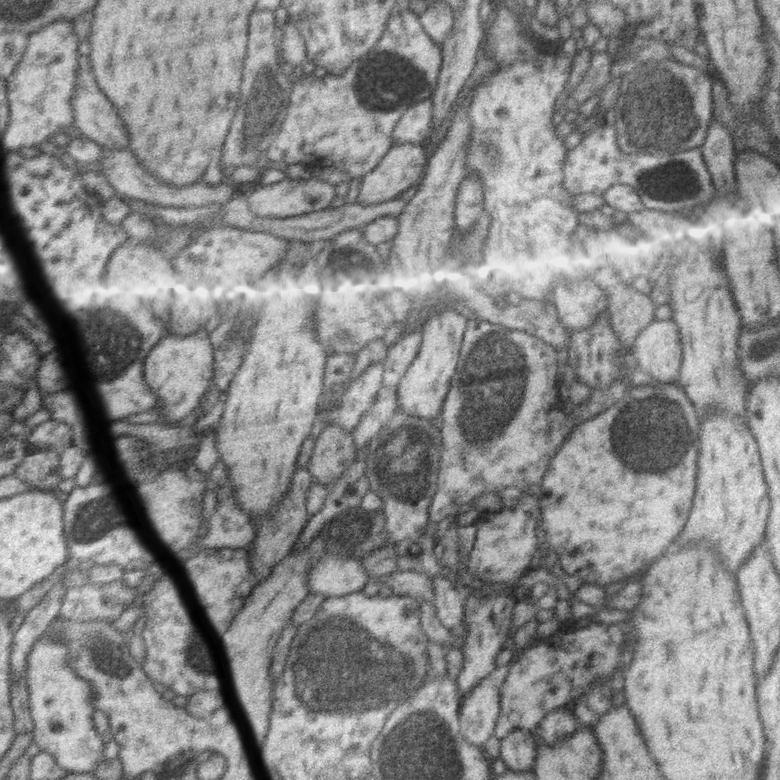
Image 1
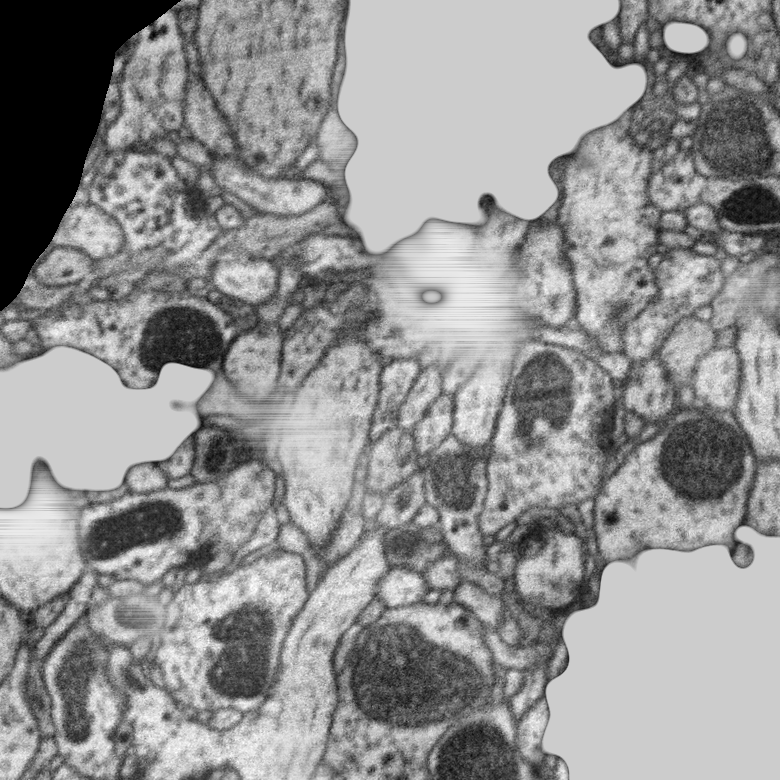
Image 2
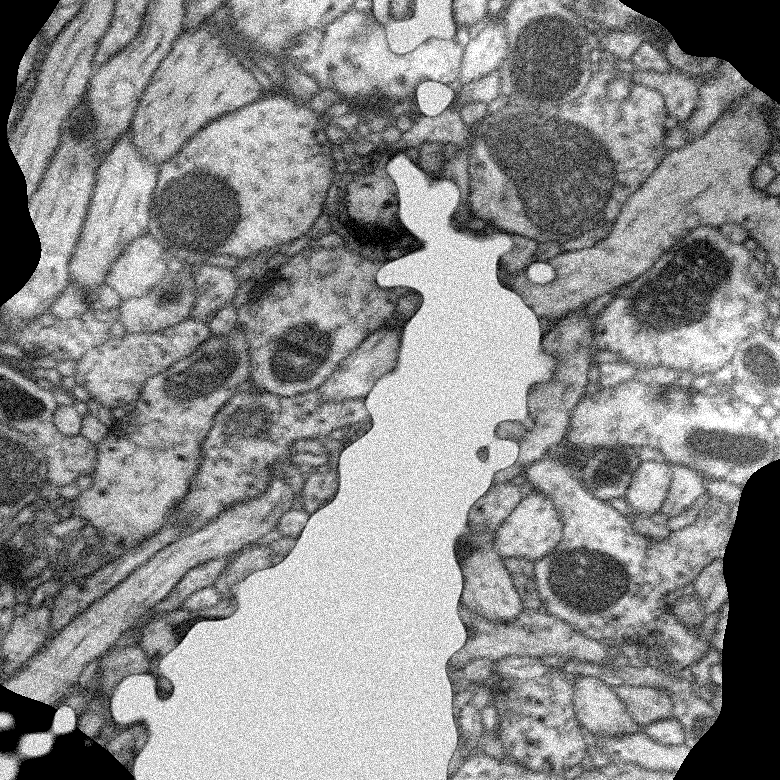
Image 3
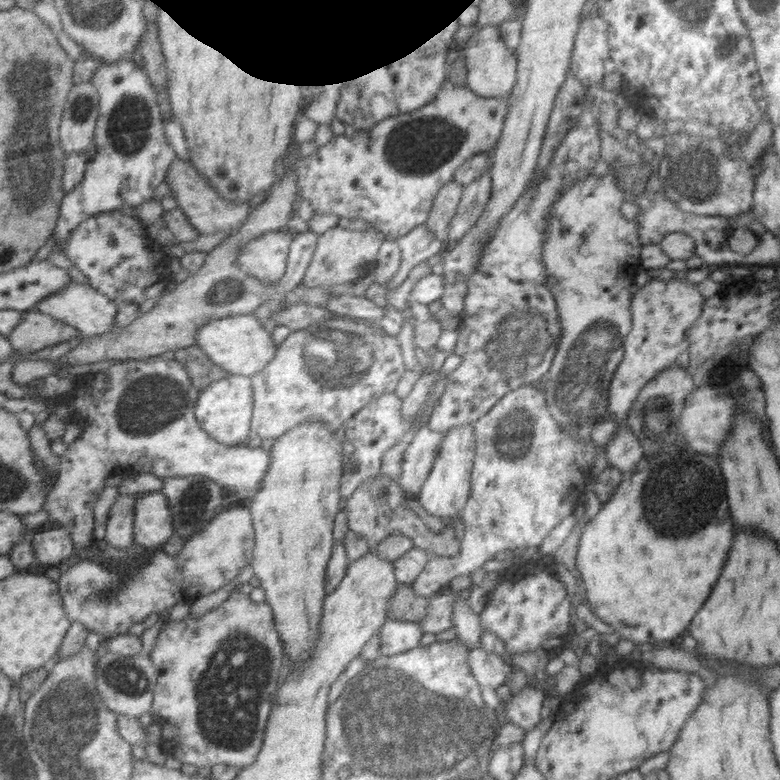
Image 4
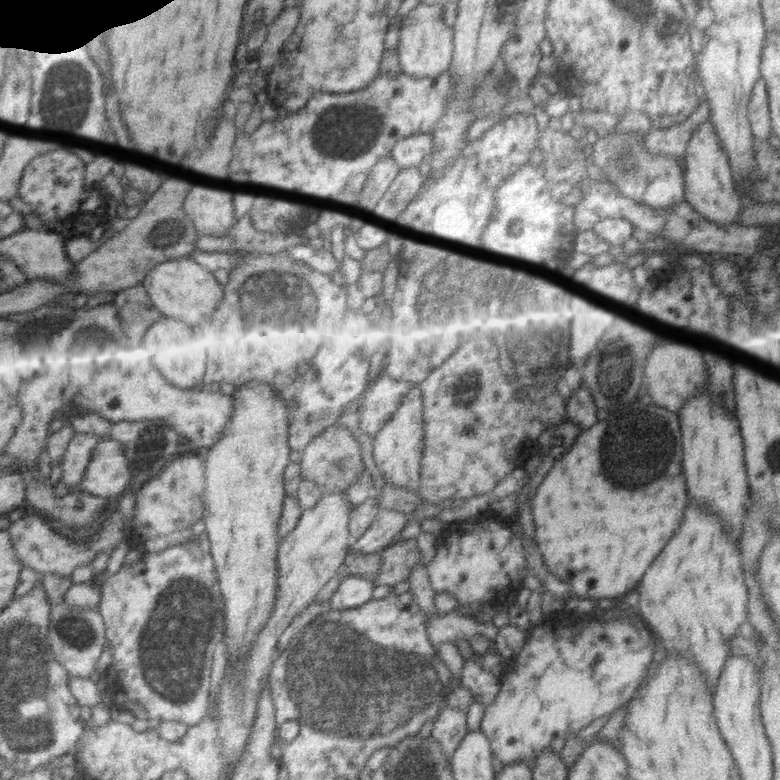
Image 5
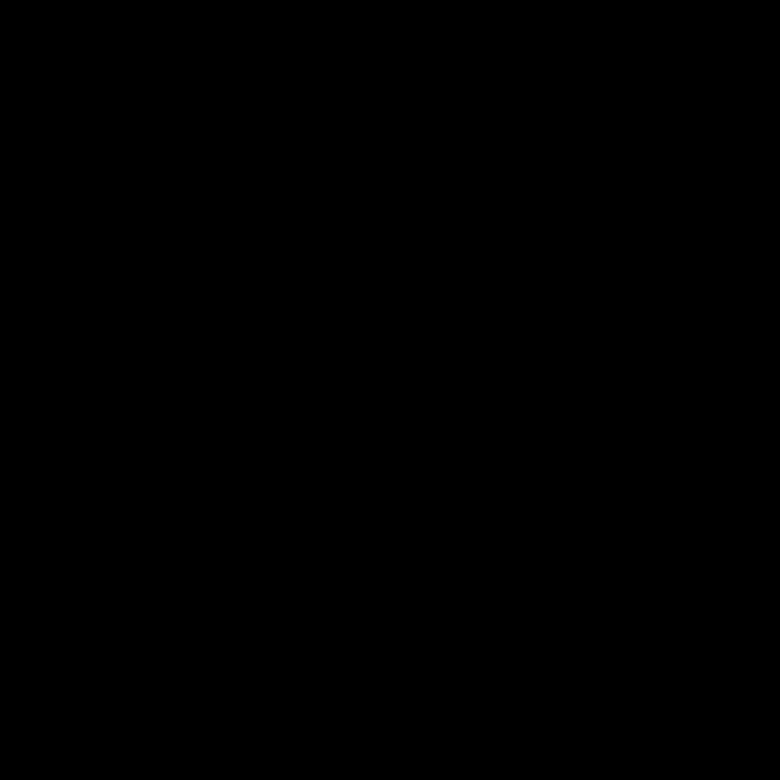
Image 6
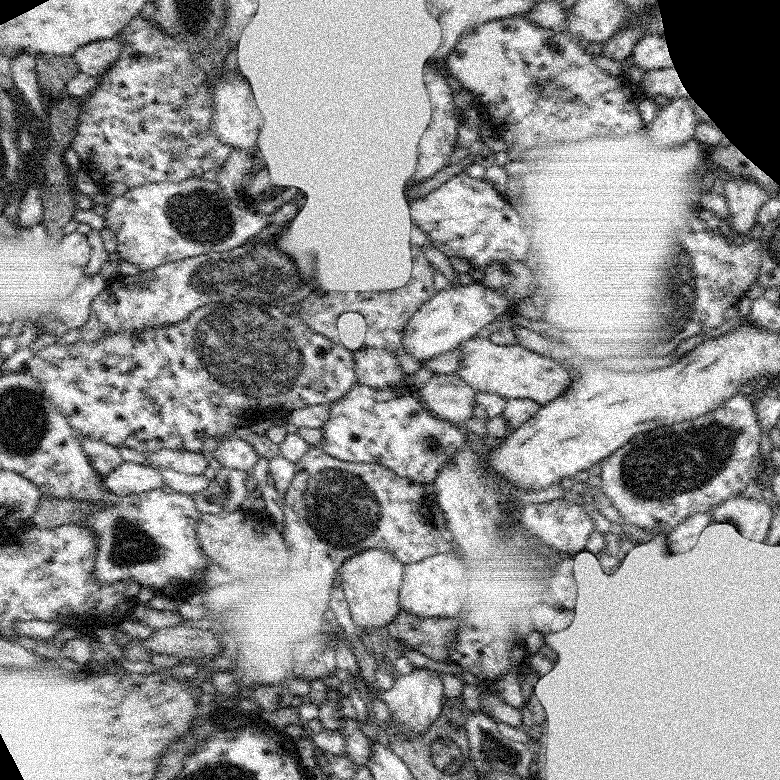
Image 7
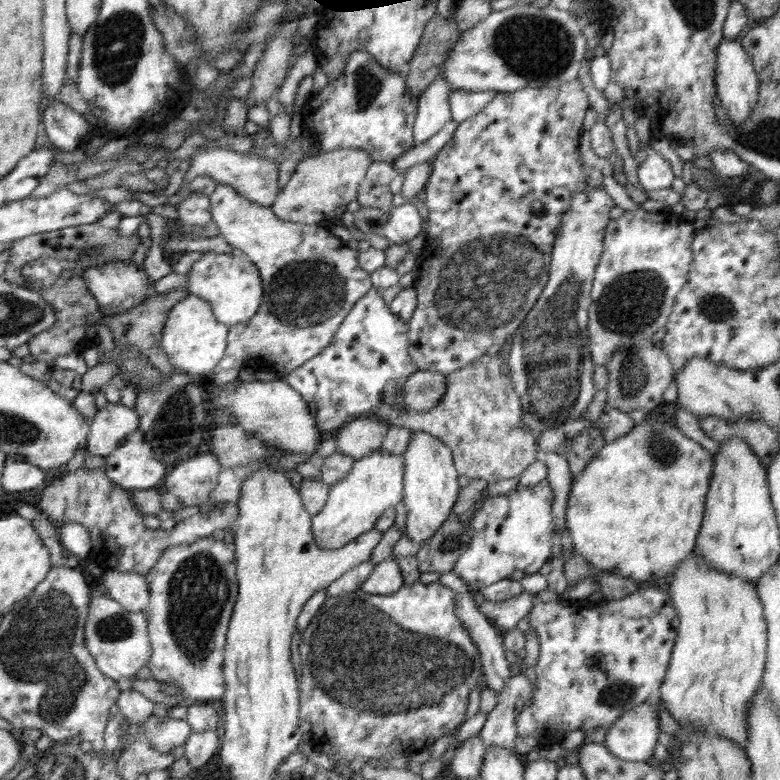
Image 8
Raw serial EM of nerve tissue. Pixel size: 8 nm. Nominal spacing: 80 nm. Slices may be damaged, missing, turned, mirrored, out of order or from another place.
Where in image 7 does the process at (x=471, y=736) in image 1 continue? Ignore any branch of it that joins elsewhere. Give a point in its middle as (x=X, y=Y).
(x=676, y=124)

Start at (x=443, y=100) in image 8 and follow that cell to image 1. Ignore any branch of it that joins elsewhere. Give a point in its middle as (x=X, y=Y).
(x=405, y=165)

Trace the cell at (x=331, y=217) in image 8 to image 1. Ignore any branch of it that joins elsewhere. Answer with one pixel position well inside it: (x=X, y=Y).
(x=291, y=197)

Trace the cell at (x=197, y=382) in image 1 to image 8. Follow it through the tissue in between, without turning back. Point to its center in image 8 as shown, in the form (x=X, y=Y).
(x=193, y=340)

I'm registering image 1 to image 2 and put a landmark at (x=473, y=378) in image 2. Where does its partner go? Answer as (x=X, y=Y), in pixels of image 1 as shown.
(x=417, y=363)

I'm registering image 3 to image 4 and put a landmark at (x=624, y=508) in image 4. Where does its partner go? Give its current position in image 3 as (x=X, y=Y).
(x=250, y=231)

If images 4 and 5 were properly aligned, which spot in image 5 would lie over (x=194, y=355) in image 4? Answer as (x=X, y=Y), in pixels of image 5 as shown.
(x=135, y=298)

